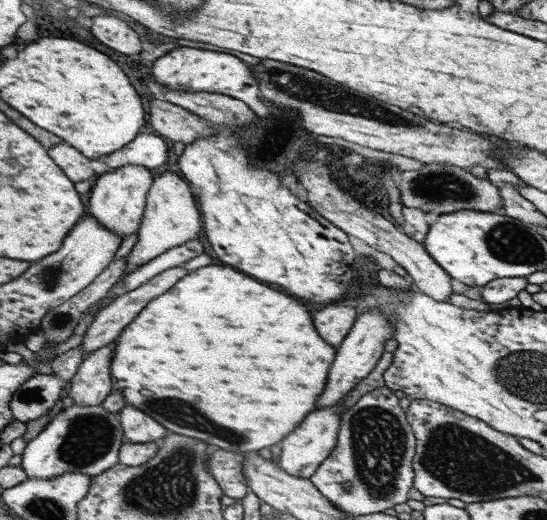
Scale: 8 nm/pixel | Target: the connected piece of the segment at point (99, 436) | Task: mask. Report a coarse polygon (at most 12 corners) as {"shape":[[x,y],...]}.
{"shape":[[61,411],[27,442],[20,469],[50,481],[118,463],[118,414]]}

